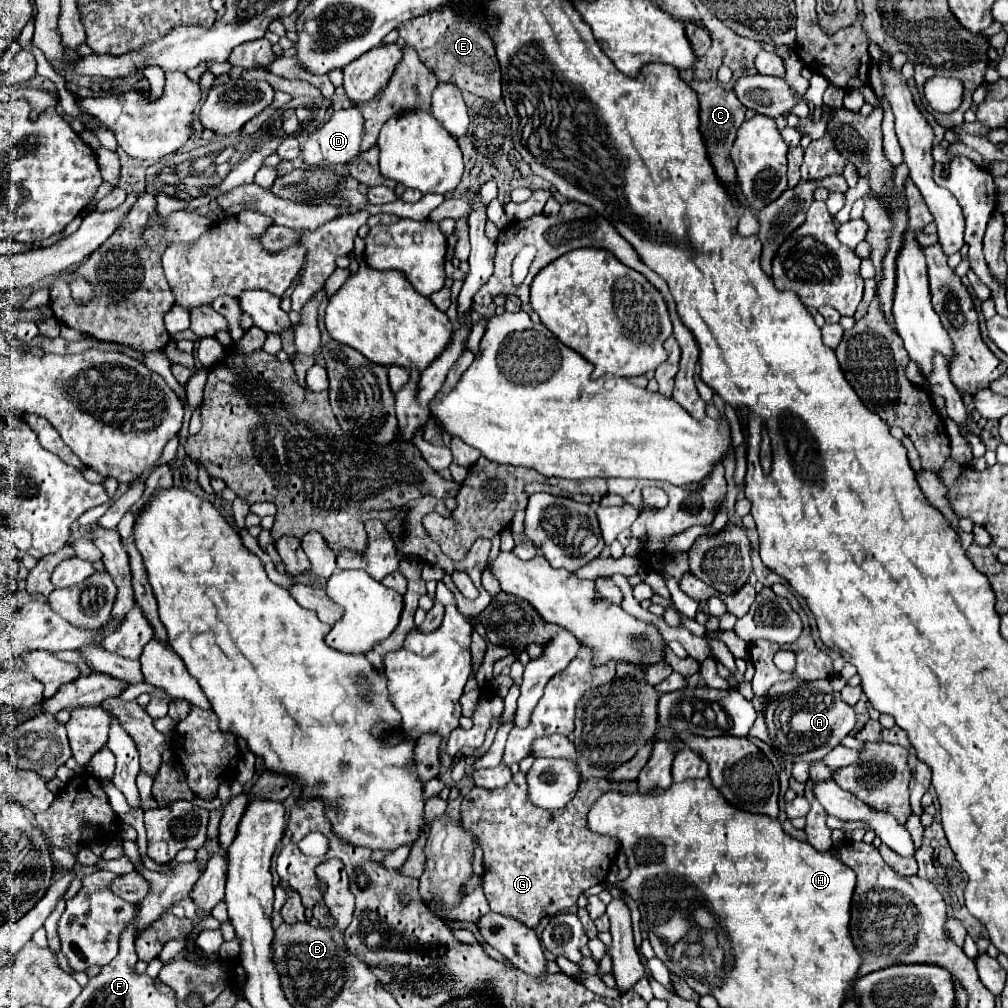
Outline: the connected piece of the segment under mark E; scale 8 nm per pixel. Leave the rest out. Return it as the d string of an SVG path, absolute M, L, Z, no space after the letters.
M444 8L440 12L432 12L430 16L402 22L402 26L398 26L398 34L400 36L396 44L400 48L414 48L420 60L436 74L438 82L450 82L460 90L466 90L490 102L498 102L502 98L500 66L494 50L494 40L486 36L478 26L458 20L454 10Z

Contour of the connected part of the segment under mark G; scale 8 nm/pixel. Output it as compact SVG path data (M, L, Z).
M524 772L514 774L510 784L498 790L472 788L462 800L460 820L482 846L482 888L490 910L536 928L542 916L572 908L582 892L604 882L620 850L620 842L618 838L590 832L586 814L602 794L612 790L632 792L636 786L636 782L614 782L608 778L584 780L578 794L560 810L542 810L528 800Z

